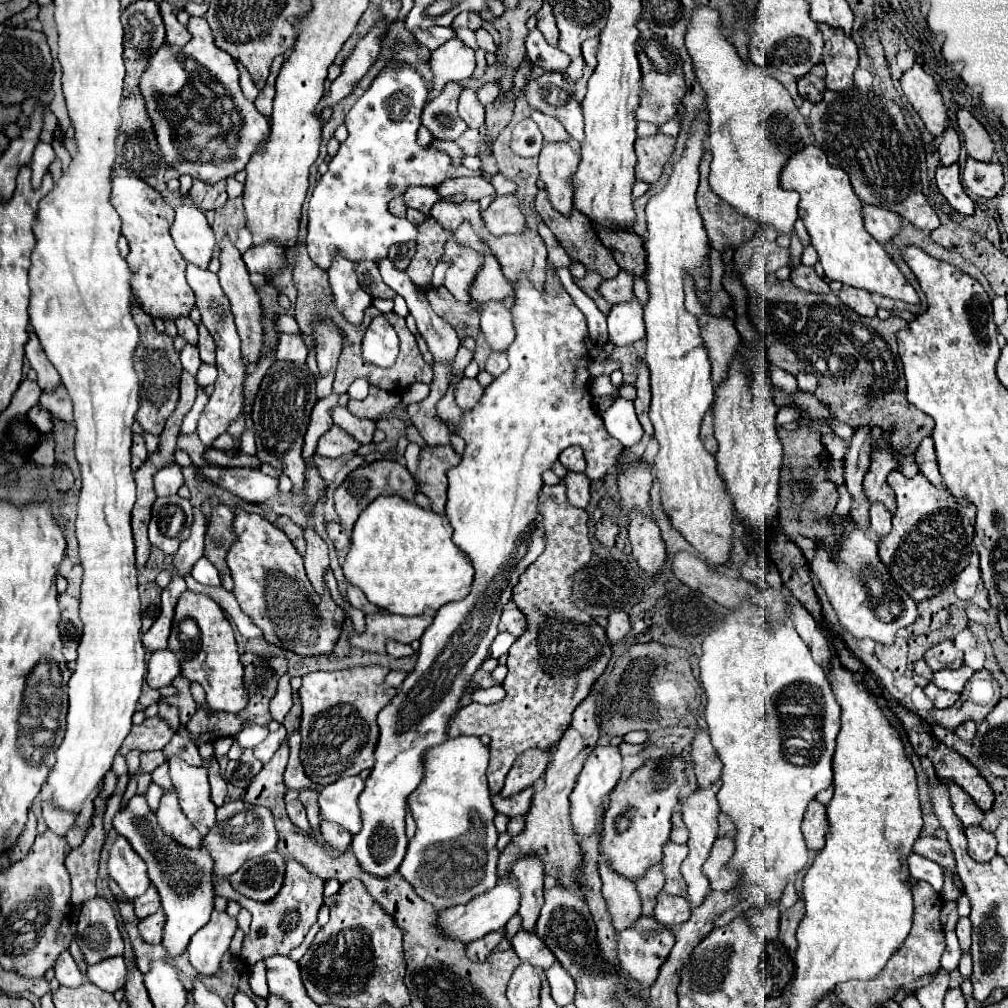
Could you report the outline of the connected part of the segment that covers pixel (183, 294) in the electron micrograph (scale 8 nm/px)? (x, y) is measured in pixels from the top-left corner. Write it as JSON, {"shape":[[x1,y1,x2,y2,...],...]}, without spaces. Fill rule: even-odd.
{"shape":[[115,177,111,181,111,205,119,213,121,233,129,241,127,265,133,273,133,299,153,319,177,321,179,317,189,317,191,309,195,307,195,295,185,279,187,261,175,247,169,233,175,217,173,207,165,203,159,191,153,191,151,185,135,177]]}

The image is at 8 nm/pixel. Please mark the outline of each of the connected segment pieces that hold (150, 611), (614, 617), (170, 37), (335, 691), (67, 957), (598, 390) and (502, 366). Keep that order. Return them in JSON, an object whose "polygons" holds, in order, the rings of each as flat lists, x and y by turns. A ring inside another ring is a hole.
{"polygons":[[[145,583,139,585,139,595,141,595,141,621,143,621,143,631,149,631,149,627,155,623,161,607,161,587,157,583]],[[617,609,617,611,611,611,607,615,607,627,605,627,605,633,609,637,609,641,613,643,619,643,627,633,629,633,629,617,625,611]],[[161,1,159,9,161,9,161,17,163,17,163,23,165,23,165,29,167,29,167,41,173,43,173,45,183,47,189,41,189,31,175,19,173,11,169,11,169,3,167,1]],[[365,665,343,671,315,671,303,677,299,689,303,703,301,763,307,777,321,787,335,783,345,775,359,775,363,769,375,765,373,753,379,741,377,715,397,695,397,689,385,683,387,673,389,669,381,665]],[[63,951,57,957,53,971,55,971,55,979,65,987,79,987,85,981,85,977,79,973,79,967,69,951]],[[607,375,595,377,595,379,591,379,591,383,589,383,589,393,591,393,593,397,607,397,607,395,613,395,615,391,617,391,617,389,611,385,611,381,609,381]],[[491,353,485,364,485,371,497,378,509,367,506,353]]]}

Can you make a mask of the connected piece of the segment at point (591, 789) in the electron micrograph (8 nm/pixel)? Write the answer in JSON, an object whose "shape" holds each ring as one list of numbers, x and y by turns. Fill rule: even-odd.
{"shape":[[597,745,591,755,587,757,577,783,573,787,573,793,569,795,571,801,571,823,573,823,573,831,577,835,577,839,581,839,583,835,591,835,597,827,597,809,599,807,607,807,609,803,609,793,613,791,613,787,619,781,621,775,621,753,617,745]]}

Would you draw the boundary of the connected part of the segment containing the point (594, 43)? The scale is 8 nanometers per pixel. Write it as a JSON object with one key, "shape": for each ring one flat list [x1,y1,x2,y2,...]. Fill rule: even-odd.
{"shape":[[591,37,583,43,583,59,585,63,595,69,597,67,597,59,595,59,595,53,597,53,597,47,599,47,599,37]]}

